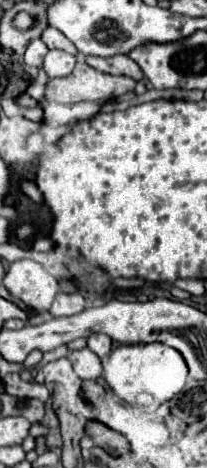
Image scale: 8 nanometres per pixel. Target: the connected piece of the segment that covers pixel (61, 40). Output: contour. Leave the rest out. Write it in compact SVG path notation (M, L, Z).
M49 26L49 28L43 32L41 40L43 40L49 48L59 48L59 50L65 50L65 52L69 52L69 54L77 54L77 48L73 46L73 42L67 40L57 28L51 28L51 26Z

